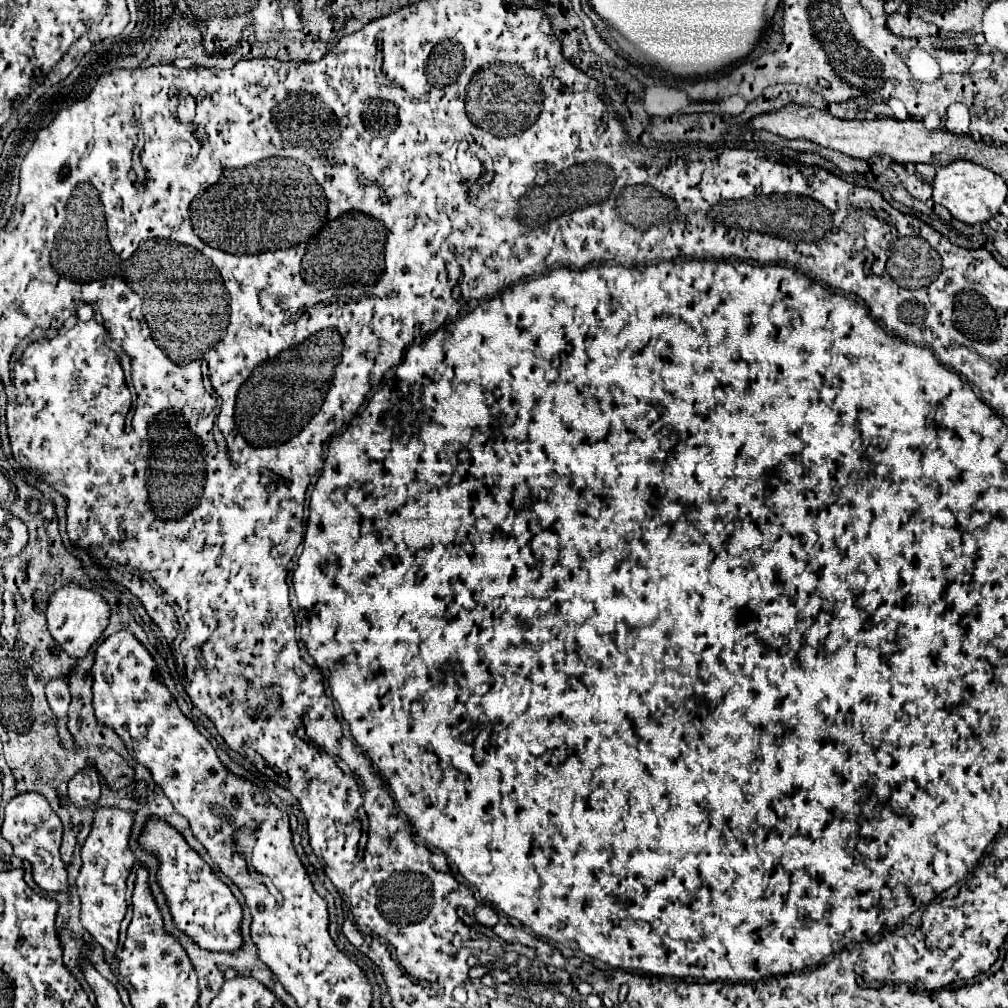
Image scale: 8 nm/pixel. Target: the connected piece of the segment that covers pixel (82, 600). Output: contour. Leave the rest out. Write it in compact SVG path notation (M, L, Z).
M73 582L65 584L55 594L51 594L45 614L51 636L69 656L75 658L83 658L89 652L89 648L101 638L103 630L109 624L109 604L103 600L103 596Z

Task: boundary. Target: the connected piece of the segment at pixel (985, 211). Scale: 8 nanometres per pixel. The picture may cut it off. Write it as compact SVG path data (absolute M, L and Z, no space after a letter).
M957 160L937 168L937 176L933 180L933 200L937 204L943 204L957 220L965 224L979 224L989 220L989 216L995 216L999 212L999 206L1005 202L1005 198L1005 180L989 168L983 168L969 160Z

